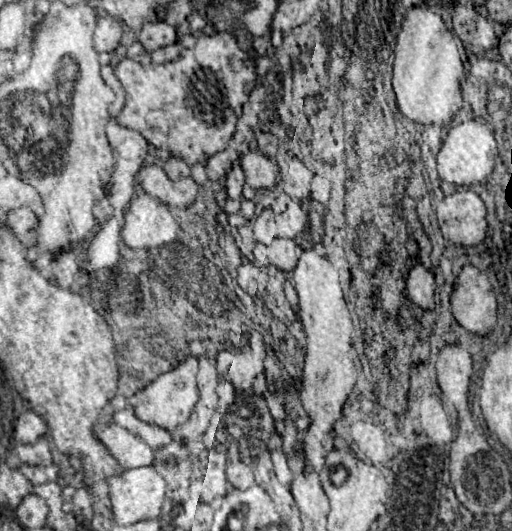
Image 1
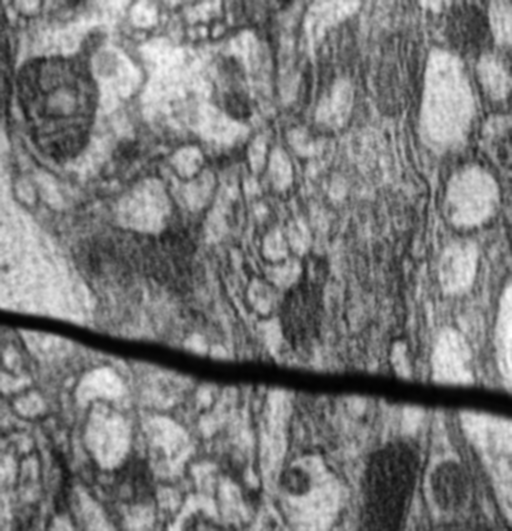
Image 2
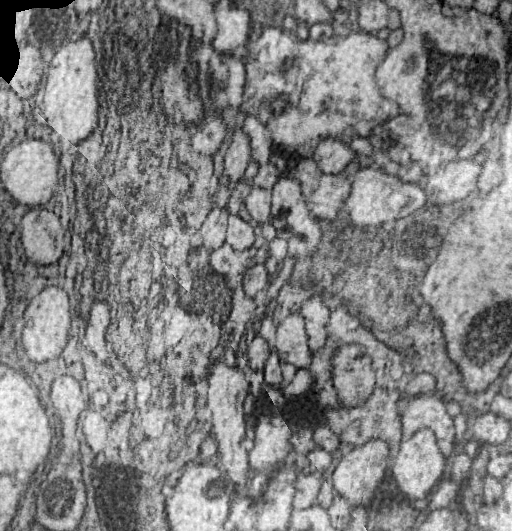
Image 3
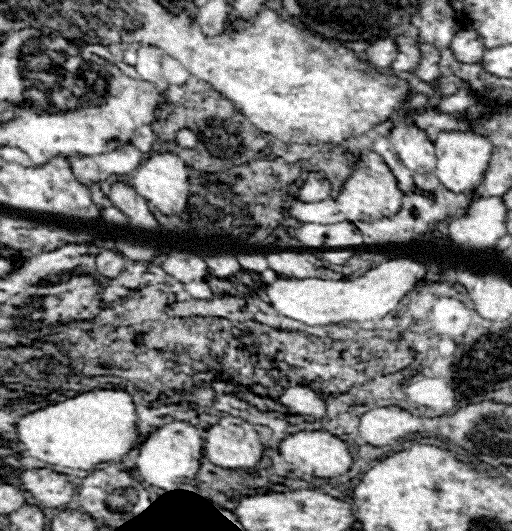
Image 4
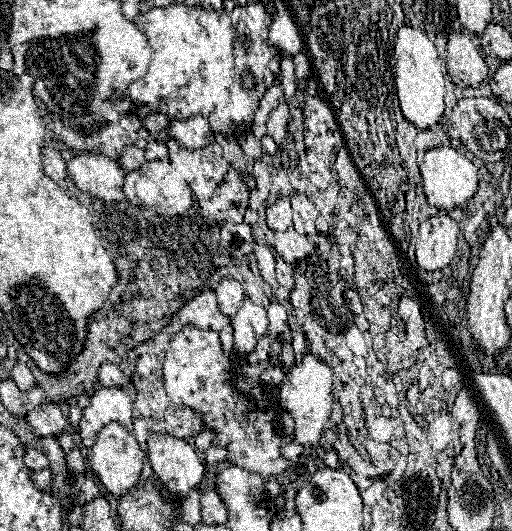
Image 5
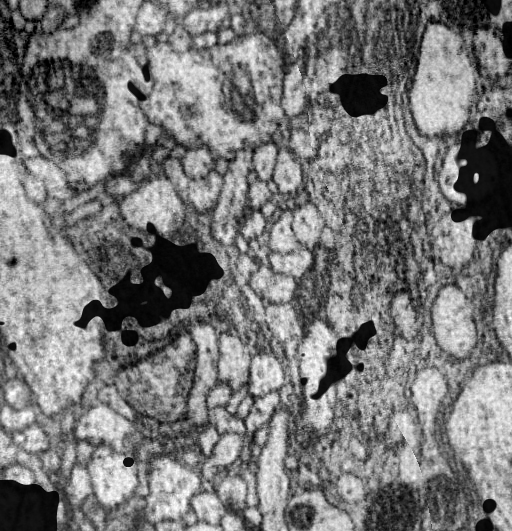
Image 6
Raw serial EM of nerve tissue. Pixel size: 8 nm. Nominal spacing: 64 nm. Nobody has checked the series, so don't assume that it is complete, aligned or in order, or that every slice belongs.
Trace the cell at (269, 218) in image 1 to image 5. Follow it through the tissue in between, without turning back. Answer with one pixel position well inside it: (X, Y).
(279, 216)

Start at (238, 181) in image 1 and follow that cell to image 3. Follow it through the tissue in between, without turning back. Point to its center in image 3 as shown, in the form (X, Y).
(260, 140)

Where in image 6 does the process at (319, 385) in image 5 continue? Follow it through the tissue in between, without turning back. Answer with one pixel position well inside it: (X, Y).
(274, 484)

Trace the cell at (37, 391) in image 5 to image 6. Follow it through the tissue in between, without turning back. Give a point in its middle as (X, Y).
(14, 420)

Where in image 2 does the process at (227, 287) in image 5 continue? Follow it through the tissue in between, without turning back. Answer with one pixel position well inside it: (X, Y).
(196, 345)

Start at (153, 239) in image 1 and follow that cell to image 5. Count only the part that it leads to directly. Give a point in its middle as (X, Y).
(163, 185)

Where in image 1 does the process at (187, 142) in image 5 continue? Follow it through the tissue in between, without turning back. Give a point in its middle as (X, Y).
(175, 167)

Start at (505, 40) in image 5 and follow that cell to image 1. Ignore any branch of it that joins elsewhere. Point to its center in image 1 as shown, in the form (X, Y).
(502, 8)

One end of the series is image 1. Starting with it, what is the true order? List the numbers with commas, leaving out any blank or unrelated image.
1, 4, 6, 2, 3, 5

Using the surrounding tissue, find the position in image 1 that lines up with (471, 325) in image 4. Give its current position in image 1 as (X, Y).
(385, 461)

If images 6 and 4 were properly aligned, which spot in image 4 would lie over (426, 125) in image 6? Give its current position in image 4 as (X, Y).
(118, 411)

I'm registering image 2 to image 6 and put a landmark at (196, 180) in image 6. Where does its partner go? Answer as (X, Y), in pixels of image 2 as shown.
(188, 178)

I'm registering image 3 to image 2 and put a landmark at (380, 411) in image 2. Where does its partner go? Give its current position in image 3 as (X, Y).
(129, 431)

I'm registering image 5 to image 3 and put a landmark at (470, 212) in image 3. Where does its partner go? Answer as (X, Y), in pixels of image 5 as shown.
(72, 204)

